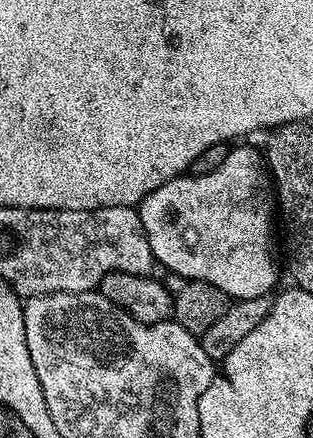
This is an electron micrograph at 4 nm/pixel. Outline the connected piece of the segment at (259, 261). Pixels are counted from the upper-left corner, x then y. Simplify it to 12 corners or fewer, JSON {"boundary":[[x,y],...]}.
{"boundary":[[263,154],[156,187],[138,218],[159,266],[232,299],[275,292]]}

